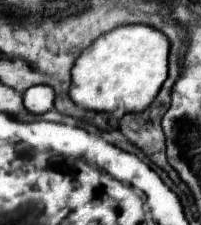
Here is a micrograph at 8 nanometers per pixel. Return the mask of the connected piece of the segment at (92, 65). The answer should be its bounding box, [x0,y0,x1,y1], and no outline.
[70,26,170,112]

